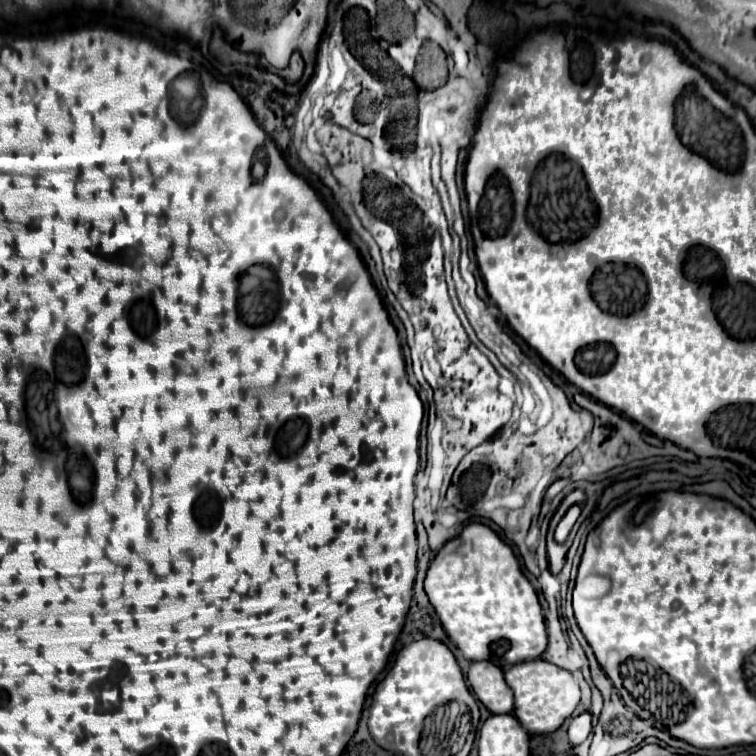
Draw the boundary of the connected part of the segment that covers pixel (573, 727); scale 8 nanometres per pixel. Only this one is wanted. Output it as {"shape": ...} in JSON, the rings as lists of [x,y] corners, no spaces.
{"shape":[[[587,711],[577,717],[571,717],[569,727],[567,727],[567,735],[569,735],[571,745],[583,743],[589,733],[591,733],[591,715]]]}

